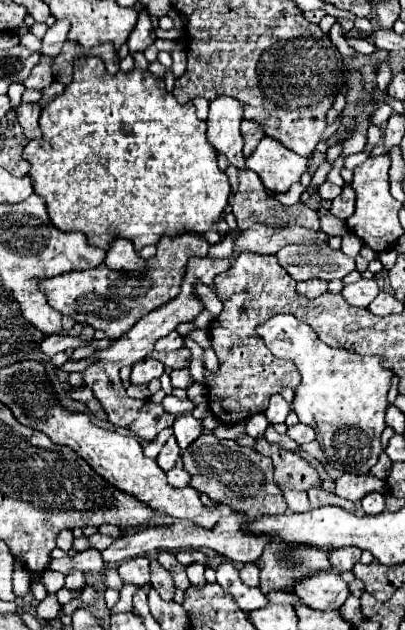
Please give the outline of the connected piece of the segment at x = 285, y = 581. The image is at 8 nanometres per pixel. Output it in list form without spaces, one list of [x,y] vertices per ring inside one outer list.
[[[269,541],[263,555],[257,559],[257,567],[263,571],[265,595],[271,591],[293,589],[301,579],[333,569],[327,551],[311,545],[291,545],[285,541]]]

